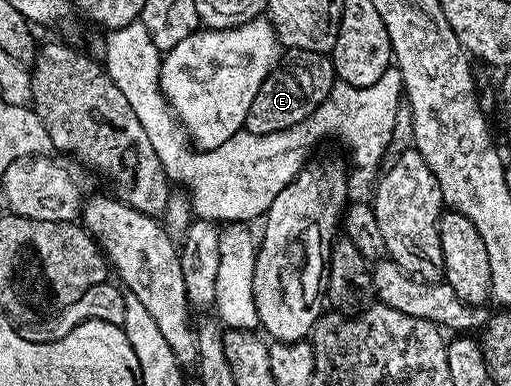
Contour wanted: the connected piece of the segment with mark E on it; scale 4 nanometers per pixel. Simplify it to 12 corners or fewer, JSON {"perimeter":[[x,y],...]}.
{"perimeter":[[293,50],[246,115],[249,133],[307,119],[336,83],[328,55]]}

